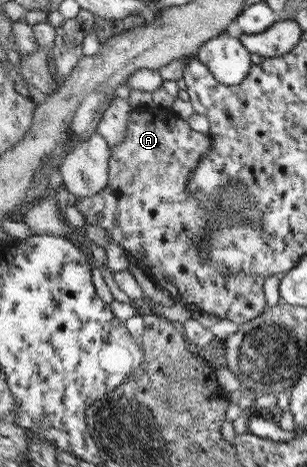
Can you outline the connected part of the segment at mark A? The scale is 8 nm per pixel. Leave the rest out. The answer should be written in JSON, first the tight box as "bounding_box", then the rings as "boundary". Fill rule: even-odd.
{"bounding_box":[72,110,267,326],"boundary":[[[133,110],[129,118],[126,139],[121,144],[113,147],[109,186],[105,191],[93,198],[76,198],[73,199],[72,202],[74,206],[87,217],[88,222],[91,225],[96,225],[105,229],[111,240],[126,251],[129,259],[144,269],[149,279],[155,281],[159,286],[165,288],[165,290],[168,290],[170,292],[170,297],[175,303],[182,302],[195,312],[214,314],[217,318],[231,320],[231,322],[235,322],[235,324],[240,326],[243,323],[250,321],[252,318],[259,316],[261,311],[267,306],[267,294],[264,292],[265,281],[259,274],[247,274],[247,272],[241,272],[241,274],[235,272],[235,274],[227,274],[227,276],[225,276],[225,274],[219,274],[217,270],[213,270],[213,267],[209,262],[203,262],[203,260],[197,256],[200,253],[197,245],[203,241],[203,237],[207,234],[207,229],[213,229],[213,227],[215,227],[215,222],[209,222],[209,220],[207,220],[207,215],[203,214],[202,208],[199,206],[199,200],[195,200],[195,197],[189,196],[187,190],[188,184],[191,182],[192,176],[194,175],[194,170],[198,167],[200,160],[206,156],[210,150],[212,150],[212,140],[210,139],[209,134],[191,128],[187,121],[181,119],[178,115],[175,116],[173,112],[171,112],[171,116],[166,116],[163,112],[149,113],[148,110],[145,110],[142,113],[139,113]]]}

